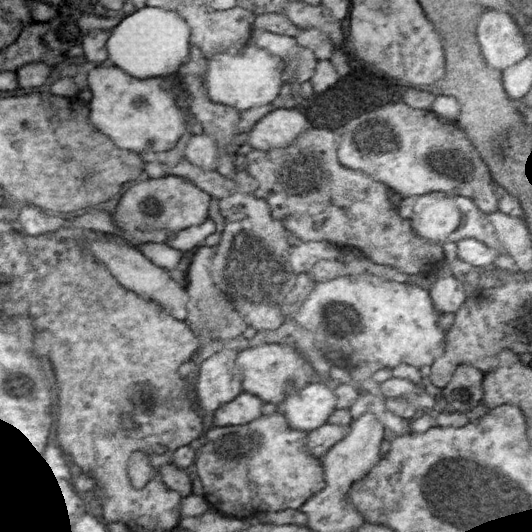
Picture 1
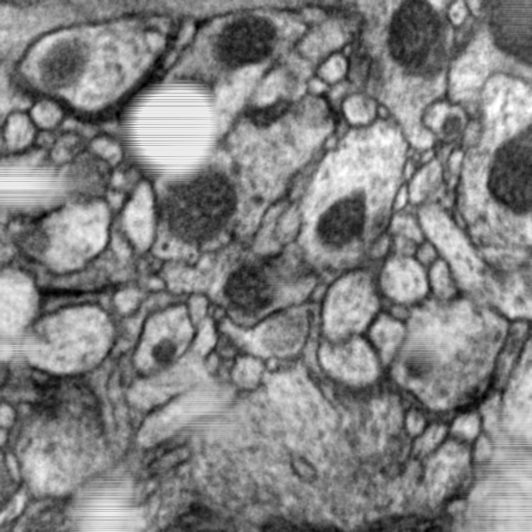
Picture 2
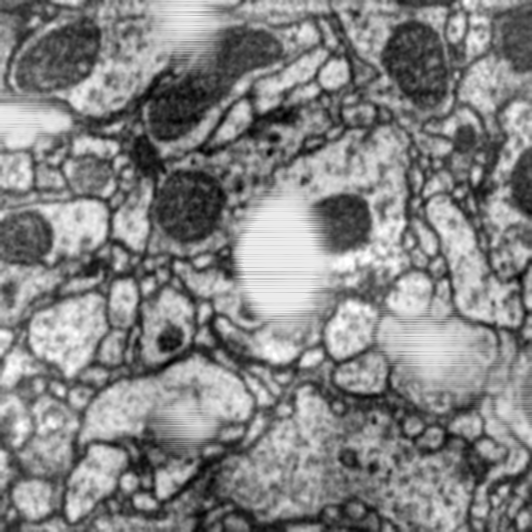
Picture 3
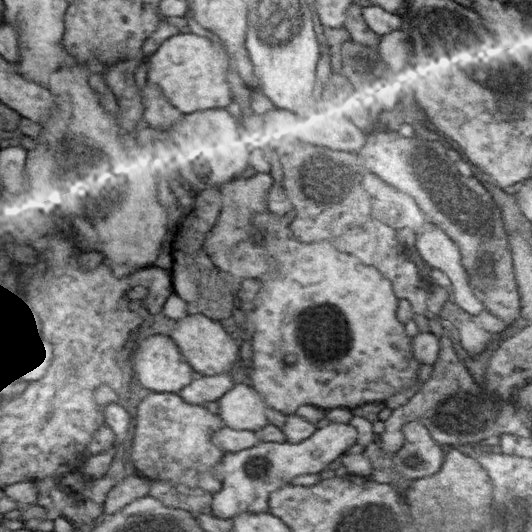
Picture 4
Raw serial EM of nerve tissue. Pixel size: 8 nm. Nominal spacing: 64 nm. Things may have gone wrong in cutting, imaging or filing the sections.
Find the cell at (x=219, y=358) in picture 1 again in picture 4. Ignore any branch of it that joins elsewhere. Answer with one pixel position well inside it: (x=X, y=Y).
(x=156, y=363)

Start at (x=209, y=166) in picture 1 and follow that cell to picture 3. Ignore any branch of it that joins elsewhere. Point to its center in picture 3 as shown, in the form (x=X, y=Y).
(x=124, y=296)

